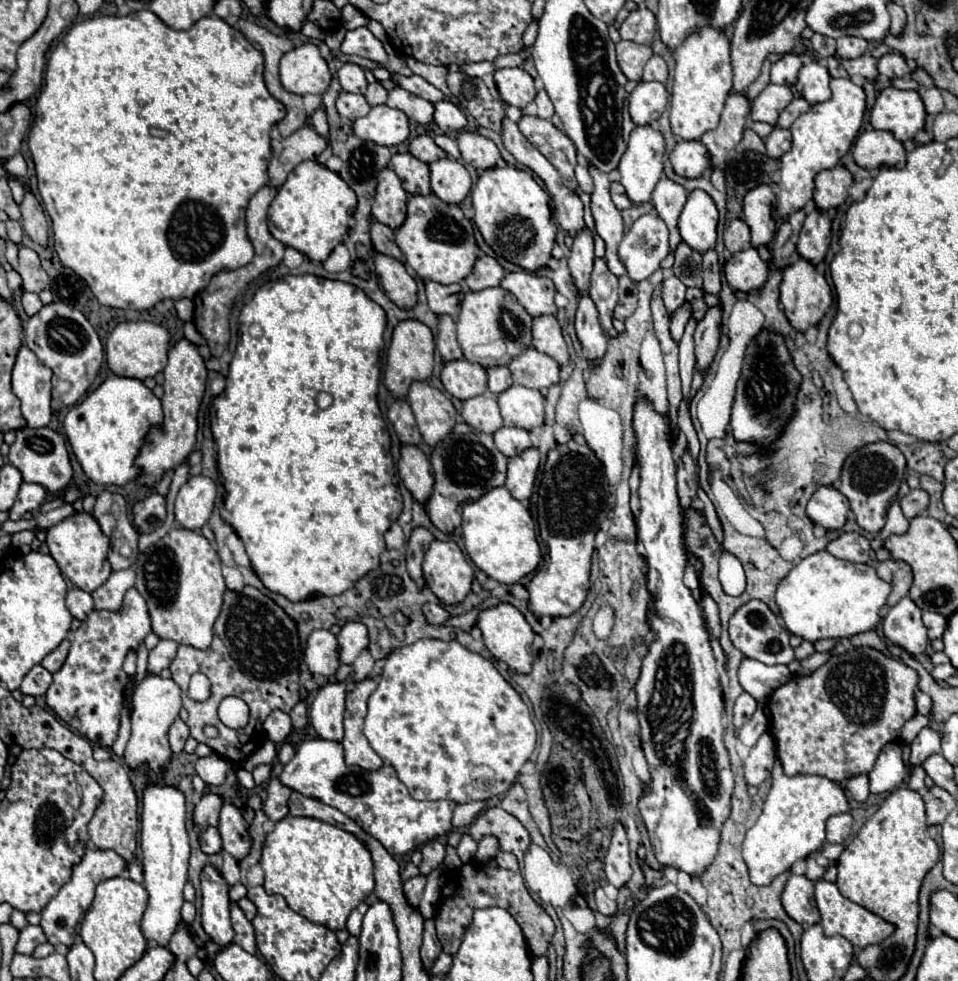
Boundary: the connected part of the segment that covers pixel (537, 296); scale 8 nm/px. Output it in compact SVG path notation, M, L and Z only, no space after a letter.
M527 271L505 273L501 287L511 291L531 317L557 313L557 307L553 301L555 285L547 277L537 277Z

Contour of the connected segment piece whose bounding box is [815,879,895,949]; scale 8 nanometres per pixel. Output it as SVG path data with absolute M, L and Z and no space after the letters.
M819 879L815 883L815 901L817 901L819 913L821 913L821 927L823 927L823 931L827 935L843 935L845 939L849 939L859 949L863 949L867 945L881 943L883 939L887 939L895 931L895 925L891 925L889 921L881 919L879 915L871 913L869 909L865 909L865 907L849 901L847 897L843 897L835 883Z

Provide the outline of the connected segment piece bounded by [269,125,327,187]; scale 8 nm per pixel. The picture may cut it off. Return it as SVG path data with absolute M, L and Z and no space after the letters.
M303 125L291 137L281 137L277 131L271 133L271 147L273 157L269 161L269 185L281 187L287 175L303 161L303 159L317 159L327 141L313 129L313 125Z

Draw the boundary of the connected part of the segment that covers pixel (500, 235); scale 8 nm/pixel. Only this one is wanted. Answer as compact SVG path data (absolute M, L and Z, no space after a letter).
M515 167L487 169L479 175L471 197L475 209L473 221L485 243L497 255L527 271L537 271L547 265L557 237L557 225L551 219L549 195L537 185L531 173Z

